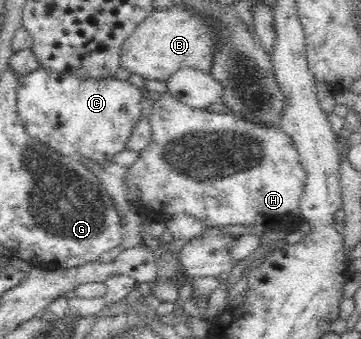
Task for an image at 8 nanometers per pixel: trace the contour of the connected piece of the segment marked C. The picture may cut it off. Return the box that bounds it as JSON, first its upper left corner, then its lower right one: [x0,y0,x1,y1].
[17,66,142,168]

